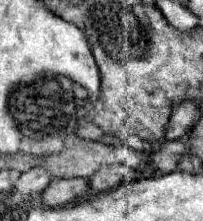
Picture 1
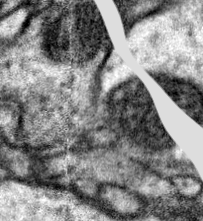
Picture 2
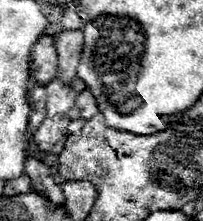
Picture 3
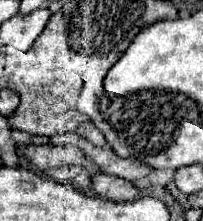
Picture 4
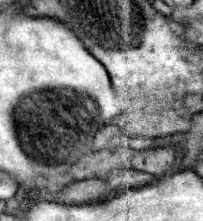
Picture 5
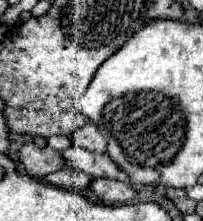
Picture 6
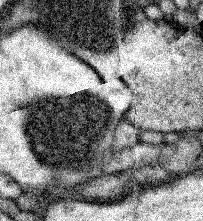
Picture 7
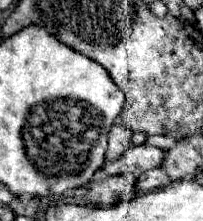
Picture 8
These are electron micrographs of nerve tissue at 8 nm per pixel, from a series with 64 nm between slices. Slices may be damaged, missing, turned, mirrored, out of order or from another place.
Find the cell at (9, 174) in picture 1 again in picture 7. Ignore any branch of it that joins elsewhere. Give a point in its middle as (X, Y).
(0, 184)

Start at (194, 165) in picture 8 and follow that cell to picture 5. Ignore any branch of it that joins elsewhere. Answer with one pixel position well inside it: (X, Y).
(157, 161)

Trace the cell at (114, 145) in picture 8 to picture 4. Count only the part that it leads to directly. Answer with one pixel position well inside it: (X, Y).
(87, 130)

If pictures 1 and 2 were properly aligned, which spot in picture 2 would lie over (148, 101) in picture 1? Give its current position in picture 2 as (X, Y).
(45, 106)

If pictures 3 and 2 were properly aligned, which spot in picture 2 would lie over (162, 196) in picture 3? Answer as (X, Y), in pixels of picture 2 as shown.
(37, 37)

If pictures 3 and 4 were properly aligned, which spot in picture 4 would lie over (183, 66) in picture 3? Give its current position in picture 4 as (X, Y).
(179, 47)

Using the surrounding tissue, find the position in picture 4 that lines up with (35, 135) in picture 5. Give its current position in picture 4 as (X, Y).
(157, 131)

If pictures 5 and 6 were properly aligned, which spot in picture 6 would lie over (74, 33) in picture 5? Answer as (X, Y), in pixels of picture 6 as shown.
(128, 33)

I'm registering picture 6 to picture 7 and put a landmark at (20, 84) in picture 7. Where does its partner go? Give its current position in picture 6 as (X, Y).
(174, 80)

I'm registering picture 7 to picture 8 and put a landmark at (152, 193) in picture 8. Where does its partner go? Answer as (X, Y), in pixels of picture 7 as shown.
(160, 189)

